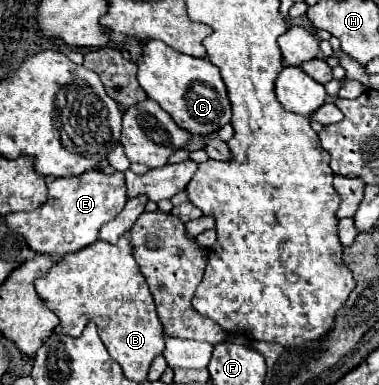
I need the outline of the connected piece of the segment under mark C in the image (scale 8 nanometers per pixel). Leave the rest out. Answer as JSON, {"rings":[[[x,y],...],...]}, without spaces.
{"rings":[[[148,39],[140,43],[140,47],[142,55],[136,61],[138,83],[146,95],[176,121],[176,125],[184,127],[192,135],[206,135],[230,123],[230,101],[218,67],[204,57],[188,57],[156,39]]]}

